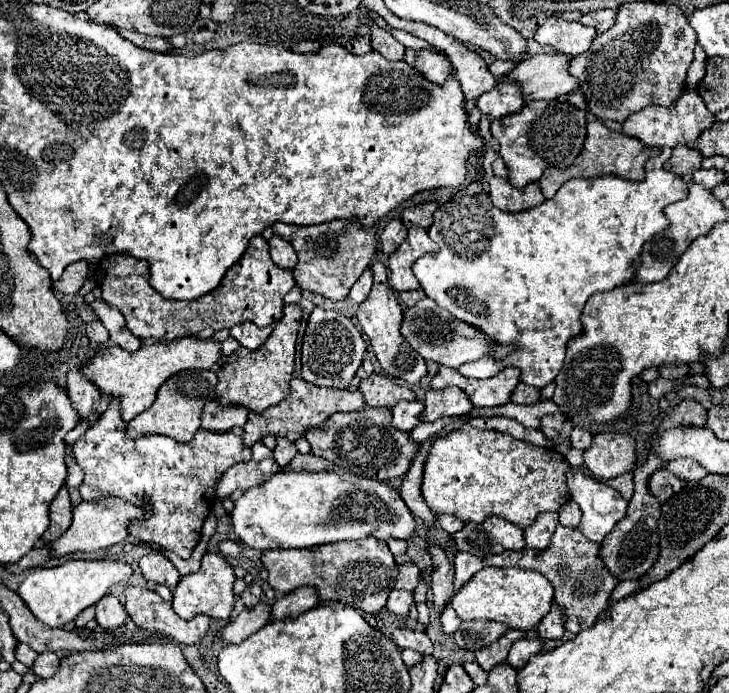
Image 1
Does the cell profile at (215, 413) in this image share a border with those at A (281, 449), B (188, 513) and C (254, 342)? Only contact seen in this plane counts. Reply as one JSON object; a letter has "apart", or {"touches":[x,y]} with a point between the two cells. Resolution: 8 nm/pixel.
{"A":"apart","B":{"touches":[220,433]},"C":"apart"}

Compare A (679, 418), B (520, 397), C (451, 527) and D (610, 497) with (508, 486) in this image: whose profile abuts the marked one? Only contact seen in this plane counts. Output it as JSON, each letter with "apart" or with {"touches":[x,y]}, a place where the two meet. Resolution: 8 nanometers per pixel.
{"A":"apart","B":"apart","C":{"touches":[453,516]},"D":{"touches":[567,484]}}

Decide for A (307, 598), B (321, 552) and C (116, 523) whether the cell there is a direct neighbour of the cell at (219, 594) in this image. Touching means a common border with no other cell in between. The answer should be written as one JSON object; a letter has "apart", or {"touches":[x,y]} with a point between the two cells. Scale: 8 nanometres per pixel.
{"A":"apart","B":"apart","C":"apart"}

